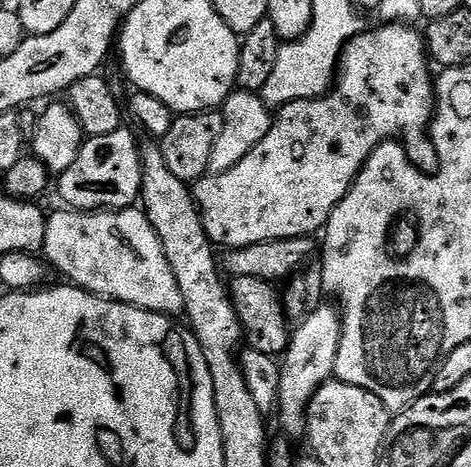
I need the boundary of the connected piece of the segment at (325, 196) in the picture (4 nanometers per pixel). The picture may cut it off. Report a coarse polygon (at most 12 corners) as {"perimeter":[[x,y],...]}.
{"perimeter":[[424,36],[343,47],[323,98],[293,101],[233,169],[194,184],[234,249],[322,232],[385,141],[427,175]]}

